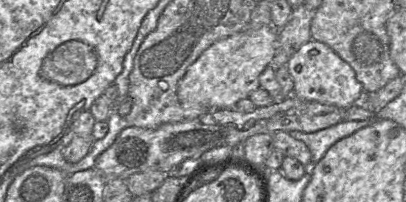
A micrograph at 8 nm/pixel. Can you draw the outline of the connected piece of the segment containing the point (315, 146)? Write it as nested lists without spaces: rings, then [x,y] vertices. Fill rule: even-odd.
[[[375,120],[341,121],[315,132],[290,131],[288,133],[291,137],[302,141],[308,147],[312,164],[316,164],[334,143],[362,128],[372,125]]]

